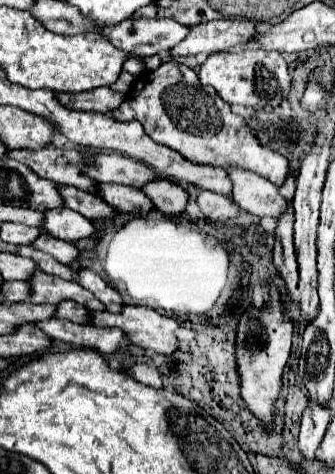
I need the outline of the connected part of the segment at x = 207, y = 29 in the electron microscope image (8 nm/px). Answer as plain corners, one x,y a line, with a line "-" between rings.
214,20
190,26
186,38
170,50
170,56
196,56
200,52
214,54
232,46
248,44
256,34
256,26
248,20

